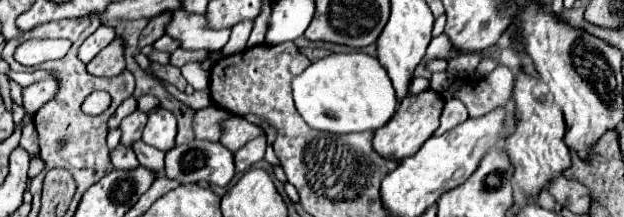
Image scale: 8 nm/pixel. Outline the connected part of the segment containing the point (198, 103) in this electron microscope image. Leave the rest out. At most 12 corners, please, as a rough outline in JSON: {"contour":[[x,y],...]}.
{"contour":[[165,84],[172,96],[194,110],[213,103],[209,88],[188,95]]}

